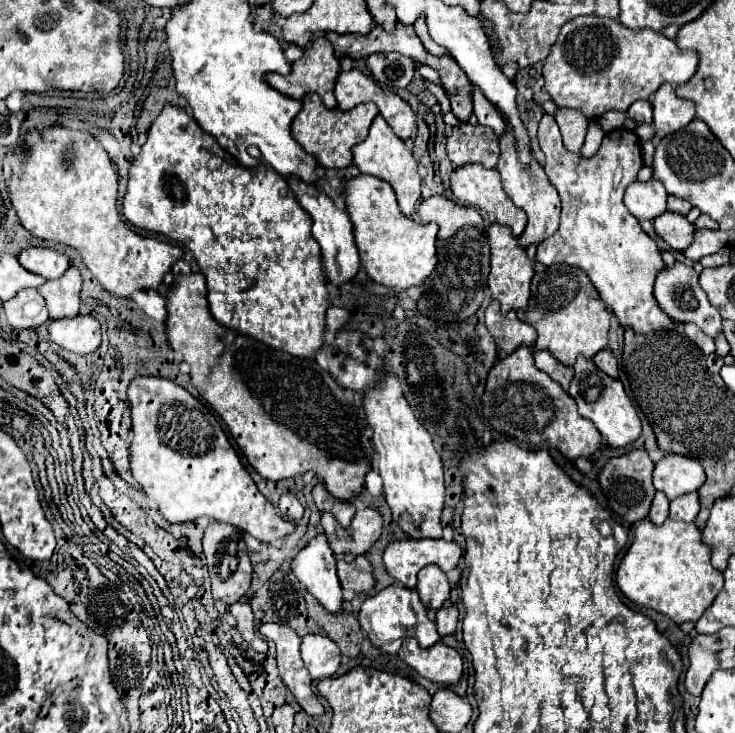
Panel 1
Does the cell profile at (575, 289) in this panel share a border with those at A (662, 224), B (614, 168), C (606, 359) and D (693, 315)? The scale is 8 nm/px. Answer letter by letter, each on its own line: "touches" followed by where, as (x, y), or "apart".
A: apart
B: touches (591, 282)
C: touches (598, 352)
D: apart

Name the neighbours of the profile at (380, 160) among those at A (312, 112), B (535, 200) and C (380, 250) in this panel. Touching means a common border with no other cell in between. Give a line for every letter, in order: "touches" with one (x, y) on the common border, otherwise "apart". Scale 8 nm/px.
A: touches (362, 140)
B: apart
C: touches (391, 188)

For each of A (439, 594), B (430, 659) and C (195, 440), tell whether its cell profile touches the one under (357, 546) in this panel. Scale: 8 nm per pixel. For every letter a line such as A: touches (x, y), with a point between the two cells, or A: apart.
A: apart
B: apart
C: apart

